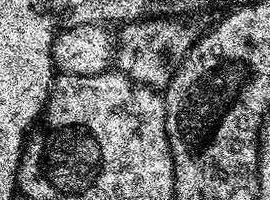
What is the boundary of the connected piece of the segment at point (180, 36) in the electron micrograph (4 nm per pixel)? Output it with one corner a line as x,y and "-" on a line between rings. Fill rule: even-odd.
141,19
138,21
129,21
123,26
124,29
118,33
118,44
114,49
114,65
119,72
124,76
129,77
132,82
138,85
147,85
149,89
157,91
163,90
168,82
172,79
174,65
168,62
168,56
171,53
180,53
179,55
187,54
188,50
194,44
194,36
184,25
179,25
178,22
172,21
176,19

